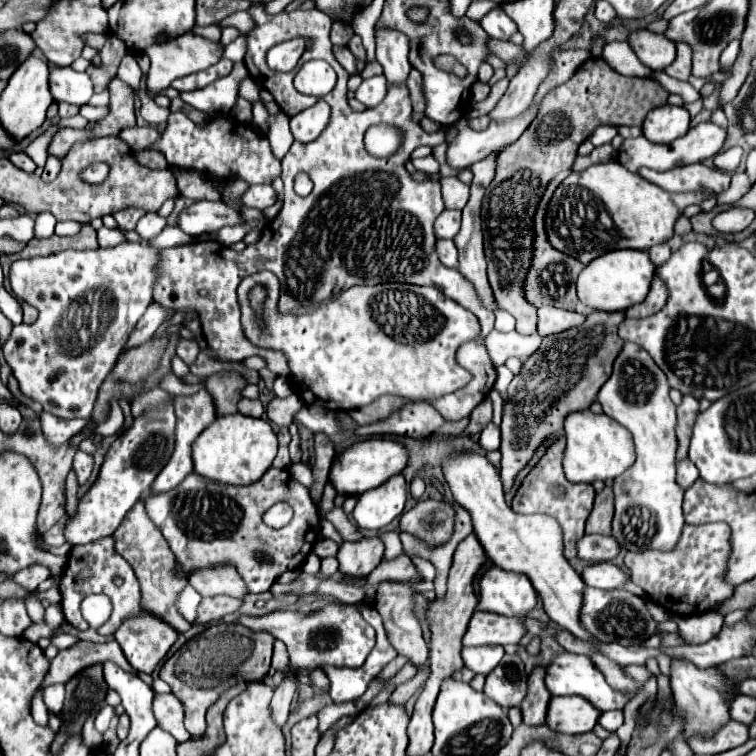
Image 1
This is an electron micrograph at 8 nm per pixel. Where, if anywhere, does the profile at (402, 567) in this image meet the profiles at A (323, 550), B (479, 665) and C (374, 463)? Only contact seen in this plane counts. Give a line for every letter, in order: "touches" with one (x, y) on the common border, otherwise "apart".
A: apart
B: apart
C: apart

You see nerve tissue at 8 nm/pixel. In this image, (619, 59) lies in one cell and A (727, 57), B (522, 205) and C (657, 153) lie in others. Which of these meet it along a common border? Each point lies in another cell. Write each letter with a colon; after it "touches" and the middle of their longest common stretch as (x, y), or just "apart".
A: apart
B: touches (619, 72)
C: apart

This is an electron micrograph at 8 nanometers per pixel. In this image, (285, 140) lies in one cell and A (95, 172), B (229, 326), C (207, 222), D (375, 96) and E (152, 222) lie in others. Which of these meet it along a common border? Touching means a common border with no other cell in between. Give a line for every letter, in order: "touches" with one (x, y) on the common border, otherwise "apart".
A: apart
B: touches (288, 150)
C: apart
D: apart
E: apart

